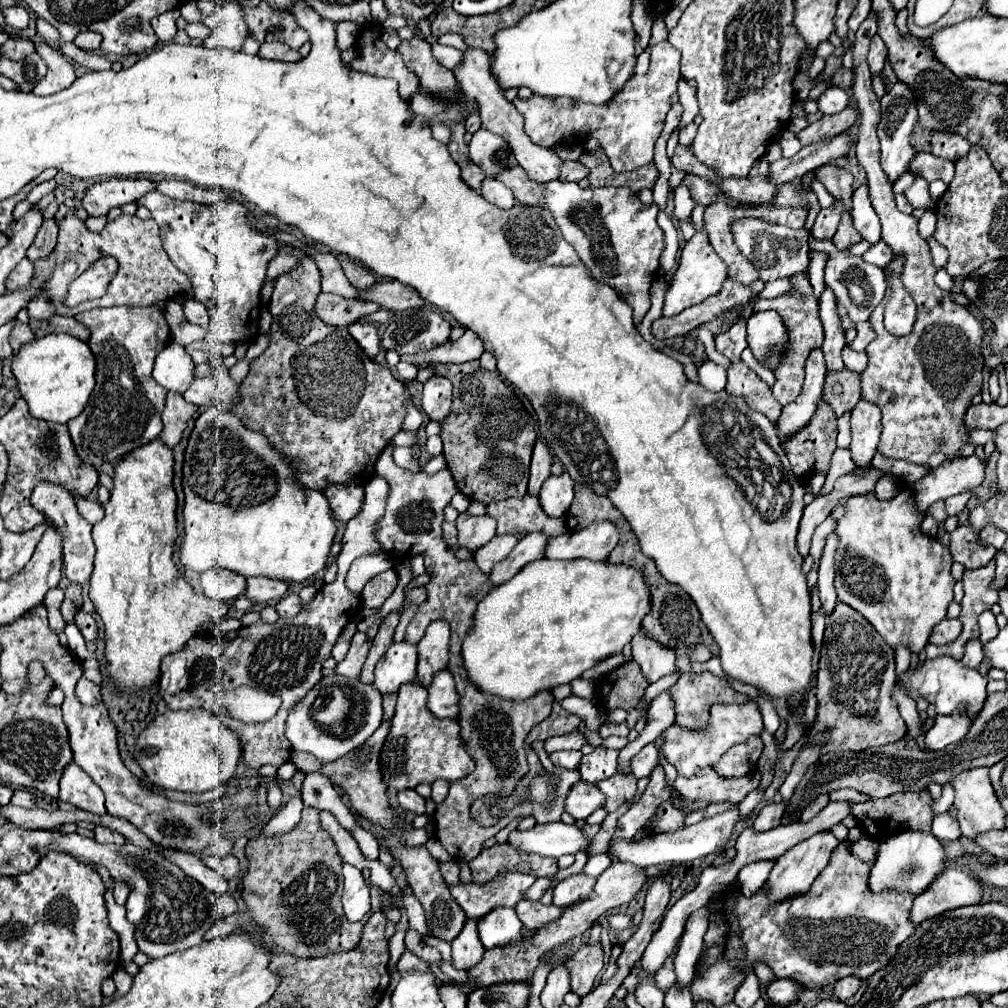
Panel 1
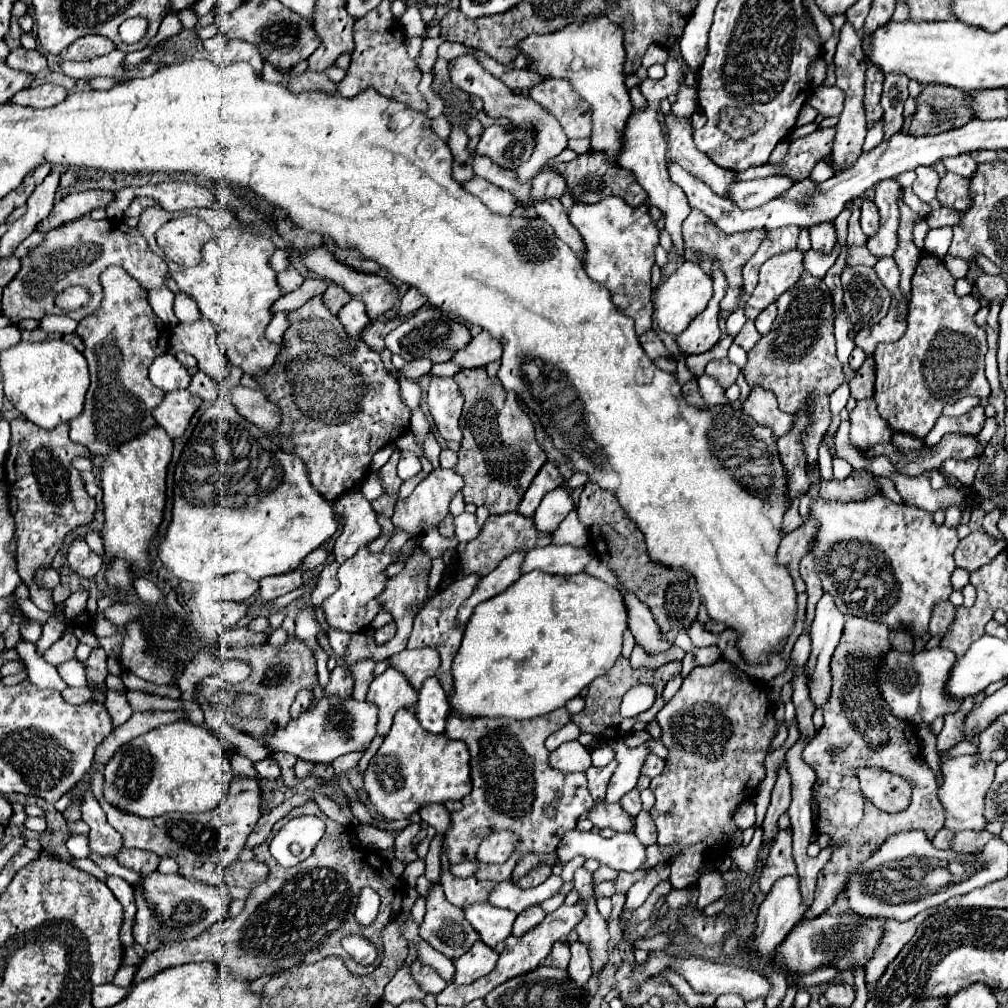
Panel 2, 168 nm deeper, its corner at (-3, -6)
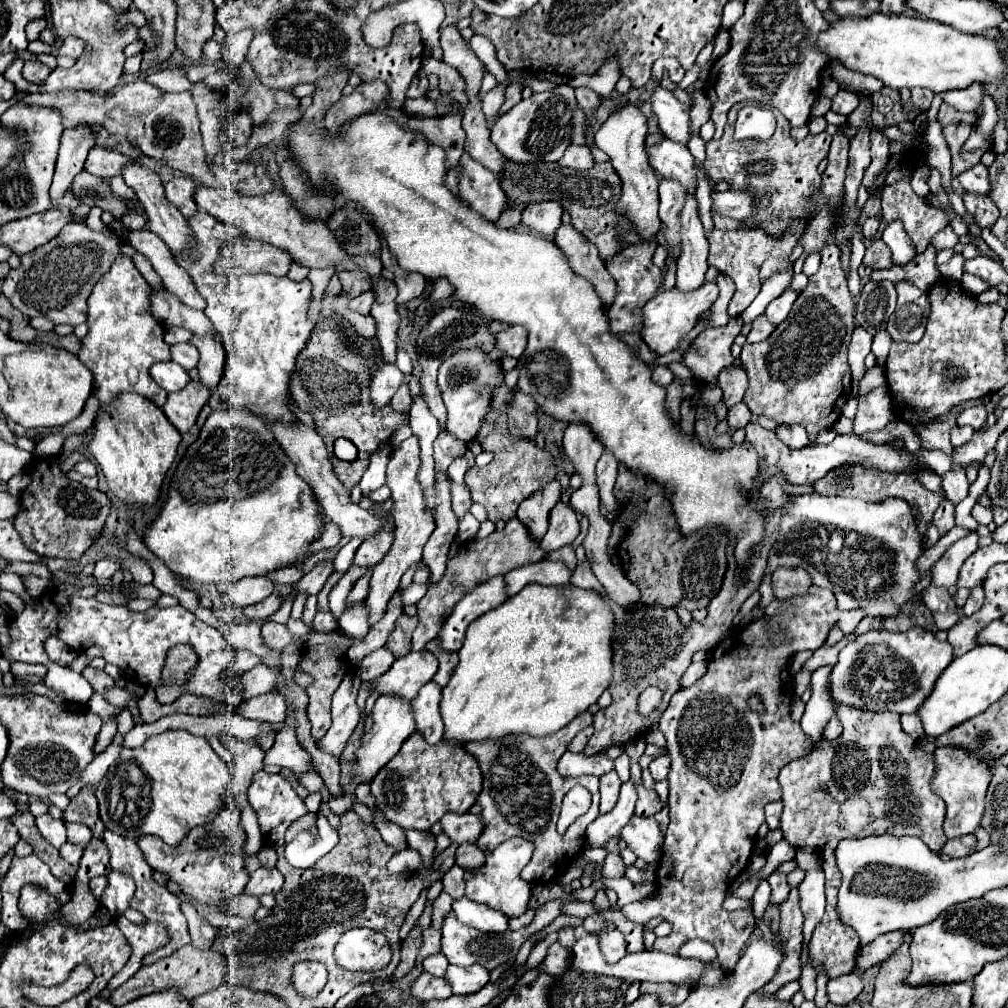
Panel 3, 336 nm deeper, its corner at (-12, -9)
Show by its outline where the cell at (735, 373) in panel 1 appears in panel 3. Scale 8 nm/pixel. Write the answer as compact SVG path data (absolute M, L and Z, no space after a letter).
M794 424L794 426L778 426L776 436L778 436L786 446L796 448L796 450L808 446L808 434L806 434L804 426L798 426L798 424Z

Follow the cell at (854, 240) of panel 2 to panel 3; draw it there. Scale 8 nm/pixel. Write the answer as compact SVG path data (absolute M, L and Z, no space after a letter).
M870 240L868 248L866 248L866 254L864 254L864 260L862 264L866 268L874 268L874 270L884 270L884 268L890 268L894 262L892 262L892 256L890 256L890 250L888 246L882 242L882 240Z

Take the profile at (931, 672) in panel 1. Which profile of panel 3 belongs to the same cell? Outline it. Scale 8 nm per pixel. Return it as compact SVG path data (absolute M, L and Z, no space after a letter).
M916 626L906 632L888 632L888 630L874 630L864 632L856 640L848 642L840 654L838 662L834 664L830 672L830 696L836 706L846 704L850 708L858 710L870 710L870 712L896 712L896 714L912 714L920 708L920 704L926 700L926 696L932 692L936 678L948 668L952 662L952 646L948 642L940 642L932 632Z

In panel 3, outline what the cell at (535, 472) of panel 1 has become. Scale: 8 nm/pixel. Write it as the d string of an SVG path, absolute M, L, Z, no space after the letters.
M552 480L544 490L538 490L532 498L524 500L518 508L518 520L528 528L532 540L542 540L548 530L550 510L560 500L560 484Z

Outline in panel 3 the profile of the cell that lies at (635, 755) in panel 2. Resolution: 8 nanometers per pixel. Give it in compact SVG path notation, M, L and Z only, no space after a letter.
M630 780L622 784L618 804L614 806L612 812L598 816L586 830L586 840L590 846L606 848L610 838L620 838L620 830L628 824L628 820L634 814L634 804L636 804L636 784Z

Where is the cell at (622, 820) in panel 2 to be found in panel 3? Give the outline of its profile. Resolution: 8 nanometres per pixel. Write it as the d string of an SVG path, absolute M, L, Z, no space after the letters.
M634 816L624 828L622 828L622 834L620 834L626 842L628 842L628 848L642 860L646 862L658 862L660 860L660 854L662 854L662 844L664 844L664 832L660 830L660 824L654 820L654 818L640 818L640 816Z

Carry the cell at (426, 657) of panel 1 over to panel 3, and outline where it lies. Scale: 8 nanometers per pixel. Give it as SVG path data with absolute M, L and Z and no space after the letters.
M412 650L408 656L394 660L388 672L378 676L376 680L370 680L368 688L370 692L376 690L380 696L398 694L406 700L412 700L418 694L418 690L434 678L436 670L438 670L438 662L432 652Z

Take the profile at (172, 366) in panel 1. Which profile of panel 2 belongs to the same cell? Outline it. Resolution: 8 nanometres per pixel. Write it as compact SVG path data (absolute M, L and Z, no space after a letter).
M165 353L165 355L157 357L153 361L153 365L149 367L149 379L159 389L169 393L169 391L177 391L177 389L187 389L191 375L189 375L187 367L177 361L175 355Z

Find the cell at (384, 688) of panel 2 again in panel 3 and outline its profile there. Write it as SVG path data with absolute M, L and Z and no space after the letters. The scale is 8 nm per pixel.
M380 696L374 704L372 720L374 720L372 730L366 736L362 736L360 748L356 750L356 762L352 766L352 782L356 782L356 784L370 784L372 778L378 774L378 770L384 768L386 762L390 762L396 756L396 752L400 750L404 740L408 740L416 732L410 702L404 698Z

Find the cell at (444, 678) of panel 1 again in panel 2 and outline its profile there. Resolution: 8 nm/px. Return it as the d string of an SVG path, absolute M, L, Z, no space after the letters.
M429 677L423 683L419 691L419 701L415 705L415 715L425 731L429 733L445 731L445 719L449 715L449 701L443 687L439 687L439 681L435 677Z

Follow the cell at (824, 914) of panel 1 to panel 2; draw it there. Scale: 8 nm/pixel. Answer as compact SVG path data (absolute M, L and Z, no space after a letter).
M841 891L835 903L819 915L819 919L803 919L789 931L787 939L777 947L773 963L785 965L787 973L795 971L797 975L815 971L815 967L827 967L827 963L839 967L839 971L849 971L853 965L865 967L875 953L875 947L879 947L883 925L885 919L859 919L859 915L849 909L845 891Z

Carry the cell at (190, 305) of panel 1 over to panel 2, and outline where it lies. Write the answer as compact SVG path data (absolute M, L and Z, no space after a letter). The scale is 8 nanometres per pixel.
M179 293L175 297L173 309L175 309L175 315L179 317L181 323L195 323L195 321L201 319L201 313L197 309L197 303L189 295L185 295L185 293Z

